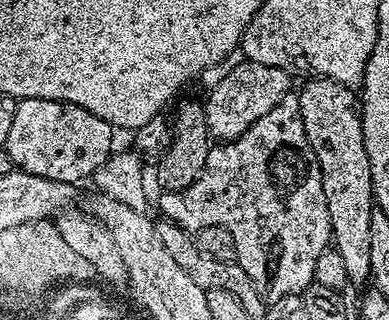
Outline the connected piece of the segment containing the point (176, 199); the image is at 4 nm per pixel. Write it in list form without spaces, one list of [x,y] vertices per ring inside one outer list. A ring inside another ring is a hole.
[[[296,95],[283,98],[279,107],[271,107],[271,111],[267,111],[267,115],[263,115],[263,119],[251,123],[251,127],[247,127],[247,131],[243,131],[243,135],[239,135],[234,141],[214,144],[207,155],[205,170],[195,179],[193,185],[181,192],[166,192],[161,198],[163,198],[161,209],[165,212],[162,214],[169,219],[178,216],[177,209],[206,209],[209,212],[210,223],[229,232],[229,237],[233,240],[234,255],[232,254],[232,256],[235,258],[235,264],[243,267],[243,271],[247,271],[247,279],[251,279],[255,291],[259,291],[261,300],[266,303],[274,303],[285,297],[304,294],[305,290],[314,284],[315,265],[319,263],[319,257],[325,253],[326,249],[330,248],[333,239],[331,215],[327,215],[327,195],[323,195],[323,175],[319,171],[319,159],[315,159],[315,151],[311,147],[311,143],[307,143],[307,131],[303,127],[303,111],[299,107],[299,99]],[[273,133],[277,133],[277,141],[269,141],[272,139]]]

